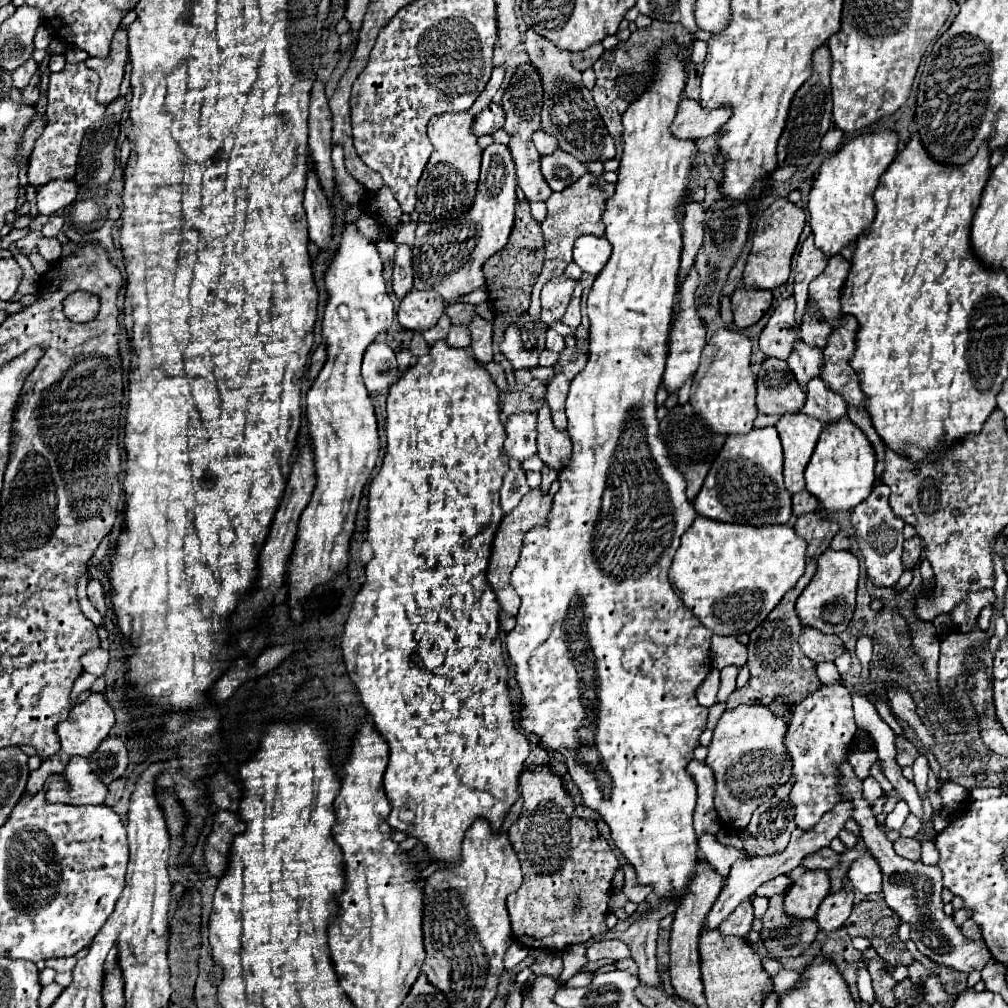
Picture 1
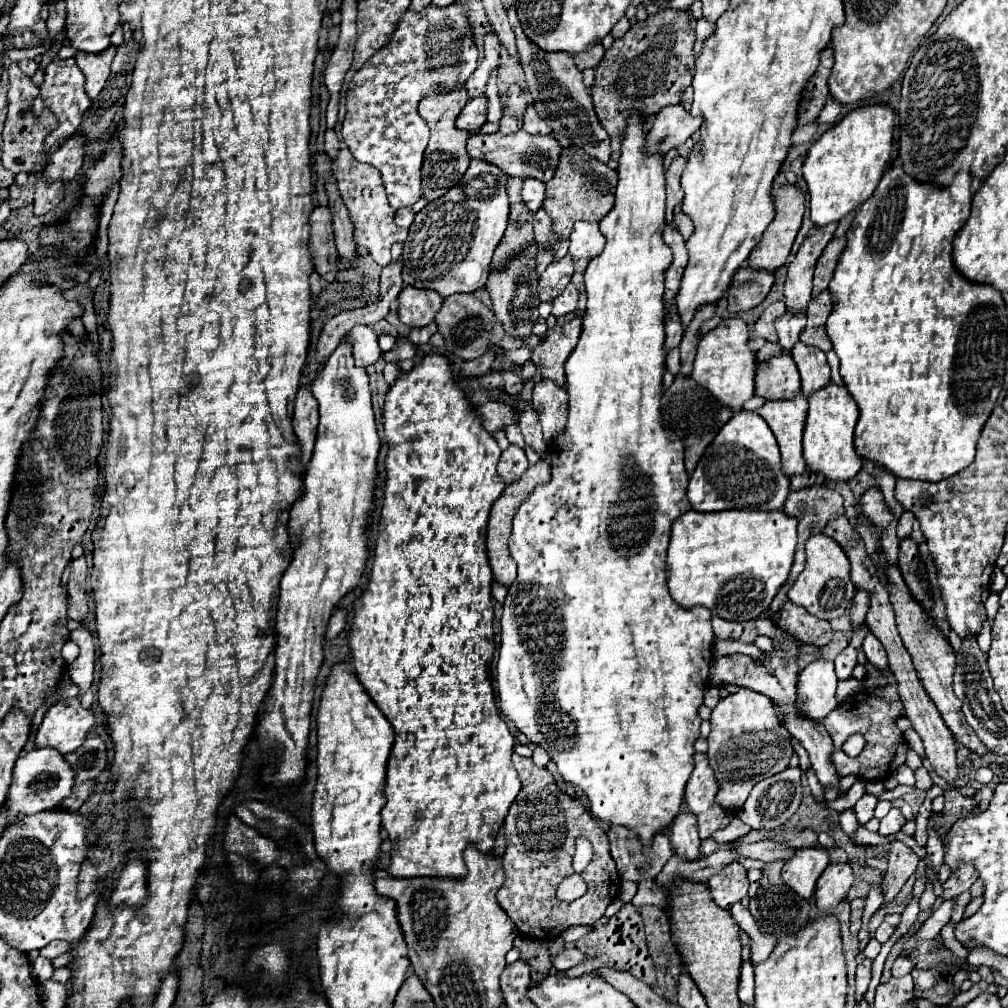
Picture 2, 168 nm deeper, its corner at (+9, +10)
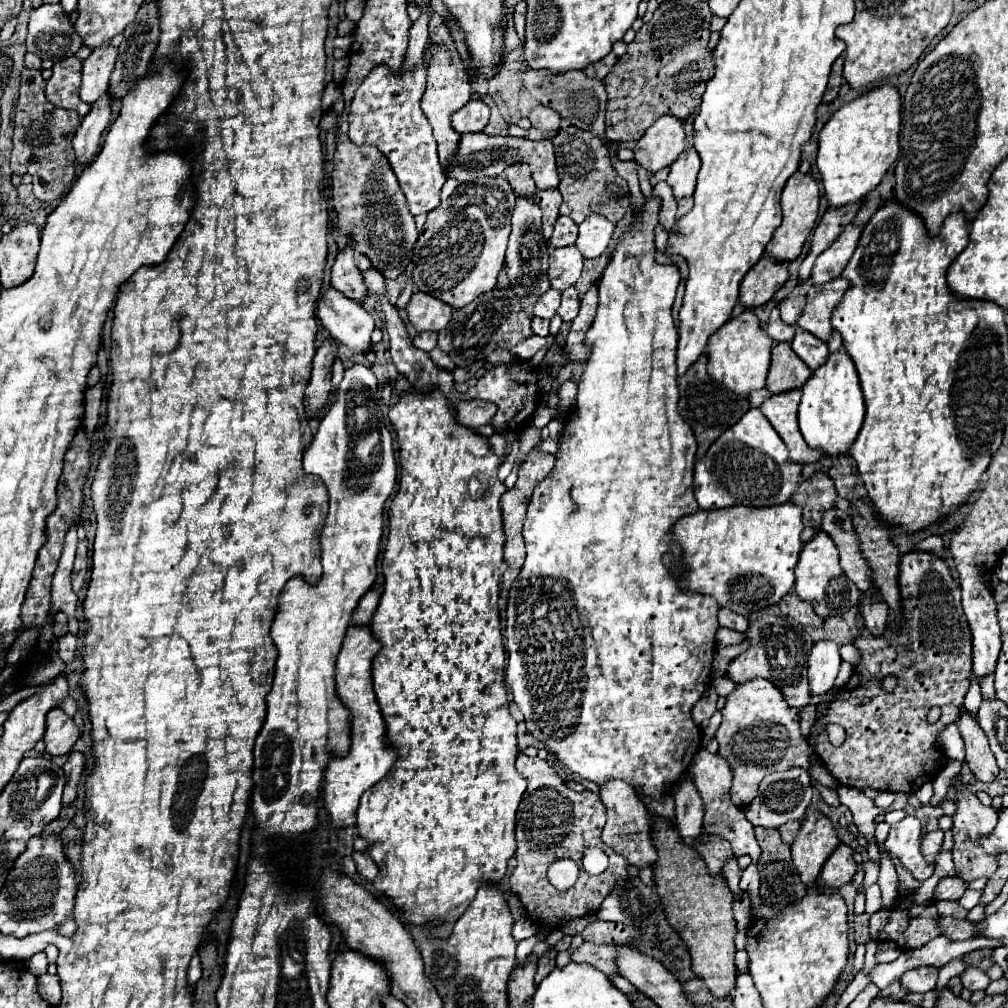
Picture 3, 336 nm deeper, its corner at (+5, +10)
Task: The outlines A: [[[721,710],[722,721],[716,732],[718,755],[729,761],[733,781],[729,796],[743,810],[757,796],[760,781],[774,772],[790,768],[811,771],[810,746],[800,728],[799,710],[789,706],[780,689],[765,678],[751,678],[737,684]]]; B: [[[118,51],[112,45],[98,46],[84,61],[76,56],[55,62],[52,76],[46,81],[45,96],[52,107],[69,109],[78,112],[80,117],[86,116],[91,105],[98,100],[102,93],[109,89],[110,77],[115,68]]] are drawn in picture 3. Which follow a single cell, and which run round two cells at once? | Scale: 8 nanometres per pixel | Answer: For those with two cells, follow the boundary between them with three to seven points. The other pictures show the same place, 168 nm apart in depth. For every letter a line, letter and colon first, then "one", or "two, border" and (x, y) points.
A: one
B: two, border (83, 61), (78, 94), (90, 105)

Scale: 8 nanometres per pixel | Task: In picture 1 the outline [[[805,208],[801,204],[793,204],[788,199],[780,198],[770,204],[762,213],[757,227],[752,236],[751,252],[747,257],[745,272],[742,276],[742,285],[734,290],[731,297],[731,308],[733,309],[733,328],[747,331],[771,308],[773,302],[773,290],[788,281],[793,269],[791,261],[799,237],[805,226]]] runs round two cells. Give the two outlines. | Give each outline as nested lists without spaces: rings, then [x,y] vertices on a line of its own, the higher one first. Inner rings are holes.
[[[785,198],[775,200],[765,209],[756,223],[757,227],[752,236],[751,252],[746,260],[747,266],[743,272],[742,285],[745,285],[746,288],[773,291],[788,281],[793,269],[791,266],[793,254],[806,223],[804,210],[805,208],[801,204],[793,204]]]
[[[739,285],[731,297],[731,308],[733,309],[733,328],[747,331],[771,308],[773,302],[773,291],[758,288],[746,288]]]

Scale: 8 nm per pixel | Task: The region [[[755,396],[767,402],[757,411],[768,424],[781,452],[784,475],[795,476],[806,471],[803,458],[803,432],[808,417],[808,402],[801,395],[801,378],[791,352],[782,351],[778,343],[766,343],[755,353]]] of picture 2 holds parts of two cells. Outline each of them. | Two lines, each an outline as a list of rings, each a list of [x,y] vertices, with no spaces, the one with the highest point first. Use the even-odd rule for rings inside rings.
[[[766,343],[755,353],[755,396],[766,401],[787,400],[801,394],[801,378],[791,352]]]
[[[798,394],[787,400],[767,401],[757,411],[777,440],[781,452],[782,473],[789,478],[806,471],[803,458],[803,432],[808,407],[807,399]]]

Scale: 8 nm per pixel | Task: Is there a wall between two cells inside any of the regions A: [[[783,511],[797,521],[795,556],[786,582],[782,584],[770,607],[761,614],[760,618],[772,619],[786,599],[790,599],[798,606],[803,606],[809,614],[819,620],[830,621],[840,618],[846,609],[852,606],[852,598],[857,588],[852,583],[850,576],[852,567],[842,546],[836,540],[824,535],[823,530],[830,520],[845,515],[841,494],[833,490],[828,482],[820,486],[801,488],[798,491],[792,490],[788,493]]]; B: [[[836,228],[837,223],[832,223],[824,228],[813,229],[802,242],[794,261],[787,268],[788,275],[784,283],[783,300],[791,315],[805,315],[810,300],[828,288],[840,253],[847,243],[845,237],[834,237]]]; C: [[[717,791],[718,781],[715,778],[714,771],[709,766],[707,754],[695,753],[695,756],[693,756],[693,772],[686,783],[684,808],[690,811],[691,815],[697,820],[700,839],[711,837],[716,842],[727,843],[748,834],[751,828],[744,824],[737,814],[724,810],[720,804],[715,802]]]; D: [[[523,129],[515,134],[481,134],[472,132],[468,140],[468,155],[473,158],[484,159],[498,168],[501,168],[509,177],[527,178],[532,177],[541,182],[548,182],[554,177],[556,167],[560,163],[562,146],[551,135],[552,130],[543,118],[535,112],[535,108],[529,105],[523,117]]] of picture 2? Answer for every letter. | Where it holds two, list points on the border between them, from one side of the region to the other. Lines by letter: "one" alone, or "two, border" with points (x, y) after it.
A: two, border (823, 533), (816, 533), (805, 542), (804, 565), (787, 590), (786, 595), (788, 598)
B: two, border (833, 236), (815, 261), (810, 293), (812, 297)
C: two, border (734, 814), (725, 826), (717, 829), (711, 836)
D: two, border (523, 128), (527, 133), (531, 134), (550, 134)

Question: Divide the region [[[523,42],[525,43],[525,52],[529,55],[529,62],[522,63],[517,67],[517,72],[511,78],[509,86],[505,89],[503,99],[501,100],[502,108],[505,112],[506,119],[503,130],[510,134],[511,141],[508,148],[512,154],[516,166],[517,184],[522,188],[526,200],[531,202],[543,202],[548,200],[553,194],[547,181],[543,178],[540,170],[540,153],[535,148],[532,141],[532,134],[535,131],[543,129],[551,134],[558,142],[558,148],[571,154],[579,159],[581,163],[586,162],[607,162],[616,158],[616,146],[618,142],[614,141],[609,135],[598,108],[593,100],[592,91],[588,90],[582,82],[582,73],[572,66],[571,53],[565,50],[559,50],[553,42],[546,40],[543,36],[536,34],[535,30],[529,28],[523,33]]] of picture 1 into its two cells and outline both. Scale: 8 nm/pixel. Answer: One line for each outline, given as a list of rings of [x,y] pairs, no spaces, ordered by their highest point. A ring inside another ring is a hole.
[[[529,28],[523,33],[525,52],[536,72],[539,72],[543,85],[543,106],[540,115],[540,129],[551,134],[558,142],[558,148],[579,159],[581,163],[607,162],[616,158],[616,146],[609,135],[598,108],[593,100],[592,91],[582,82],[582,73],[572,66],[571,53],[559,50],[553,42],[536,34]]]
[[[522,63],[517,67],[517,72],[511,78],[509,86],[505,89],[503,99],[501,100],[502,108],[505,112],[506,119],[503,130],[510,134],[511,141],[508,148],[512,154],[516,166],[517,184],[522,188],[526,200],[531,202],[543,202],[548,200],[553,194],[547,181],[543,178],[540,170],[540,153],[535,148],[532,141],[532,134],[540,130],[540,115],[543,106],[543,85],[539,72],[530,63]]]

